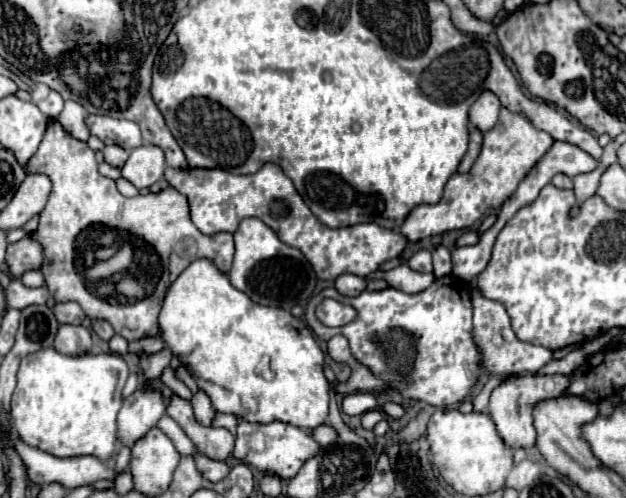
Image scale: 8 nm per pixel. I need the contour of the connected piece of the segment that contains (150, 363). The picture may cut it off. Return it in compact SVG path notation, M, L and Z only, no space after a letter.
M162 349L152 355L142 355L138 361L138 369L142 371L144 379L158 381L162 377L164 369L170 365L170 359L172 359L172 353L168 349Z

